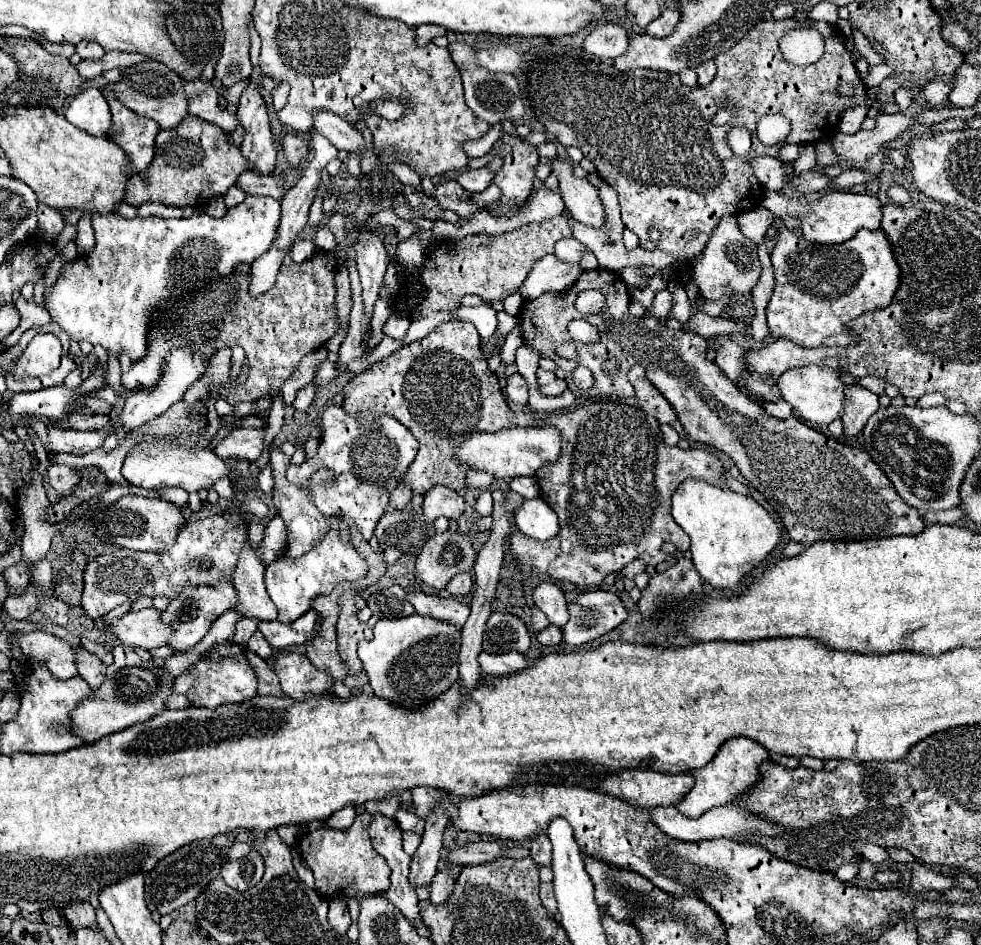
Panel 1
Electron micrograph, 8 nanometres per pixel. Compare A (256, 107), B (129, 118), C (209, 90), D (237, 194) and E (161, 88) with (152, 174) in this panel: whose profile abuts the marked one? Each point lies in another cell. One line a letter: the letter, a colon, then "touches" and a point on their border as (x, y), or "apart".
A: touches (244, 158)
B: touches (153, 154)
C: touches (210, 122)
D: touches (228, 188)
E: touches (175, 126)

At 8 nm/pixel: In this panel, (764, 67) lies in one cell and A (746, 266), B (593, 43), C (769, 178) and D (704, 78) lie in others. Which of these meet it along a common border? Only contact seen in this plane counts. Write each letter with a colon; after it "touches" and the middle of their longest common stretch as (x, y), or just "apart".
A: touches (709, 238)
B: touches (601, 61)
C: touches (756, 176)
D: touches (713, 77)

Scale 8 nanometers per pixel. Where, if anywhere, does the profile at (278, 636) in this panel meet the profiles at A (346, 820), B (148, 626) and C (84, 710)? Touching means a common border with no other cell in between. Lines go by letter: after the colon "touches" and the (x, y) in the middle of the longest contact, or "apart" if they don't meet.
A: apart
B: apart
C: apart

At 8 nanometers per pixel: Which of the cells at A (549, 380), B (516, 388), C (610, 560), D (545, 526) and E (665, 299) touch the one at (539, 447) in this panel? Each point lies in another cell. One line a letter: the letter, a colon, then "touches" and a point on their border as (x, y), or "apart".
A: apart
B: apart
C: touches (560, 448)
D: apart
E: apart

